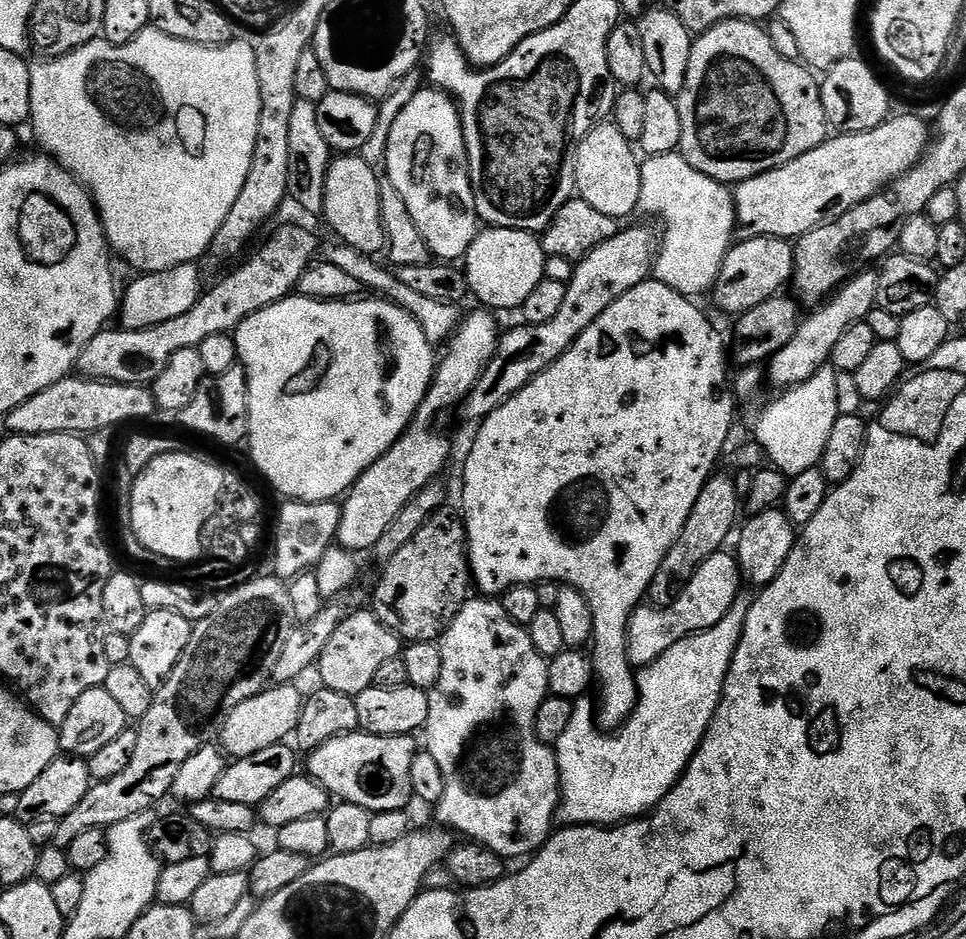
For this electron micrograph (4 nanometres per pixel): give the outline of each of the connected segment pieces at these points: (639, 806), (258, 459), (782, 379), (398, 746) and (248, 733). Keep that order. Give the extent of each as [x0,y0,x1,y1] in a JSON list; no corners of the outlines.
[[554,590,753,825],[238,294,438,502],[766,270,878,386],[307,730,418,812],[218,684,305,760]]

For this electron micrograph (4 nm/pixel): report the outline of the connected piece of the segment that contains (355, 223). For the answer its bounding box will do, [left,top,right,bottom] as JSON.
[323,154,388,258]

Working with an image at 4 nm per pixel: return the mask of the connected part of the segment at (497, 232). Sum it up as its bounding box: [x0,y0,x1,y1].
[462,227,546,310]

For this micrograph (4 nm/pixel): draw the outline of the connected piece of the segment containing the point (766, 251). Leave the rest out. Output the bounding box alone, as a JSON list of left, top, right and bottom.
[710,236,796,314]

